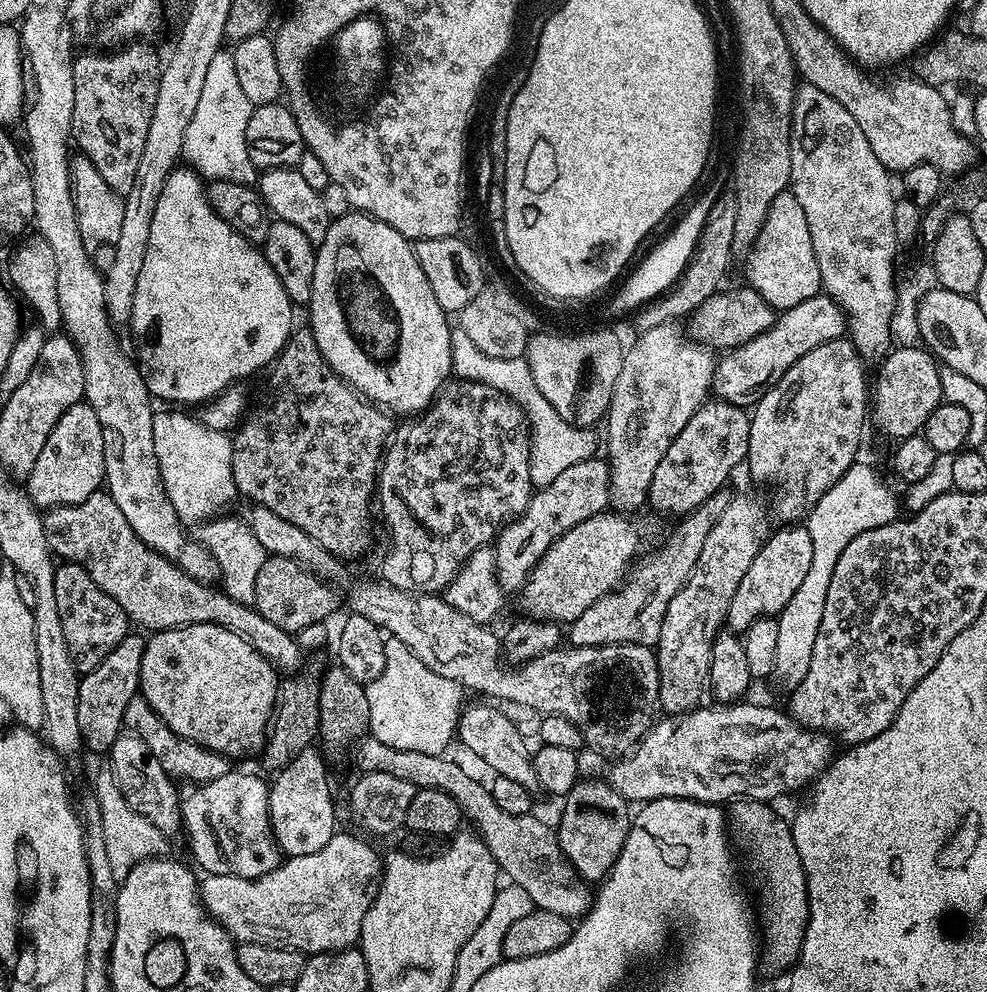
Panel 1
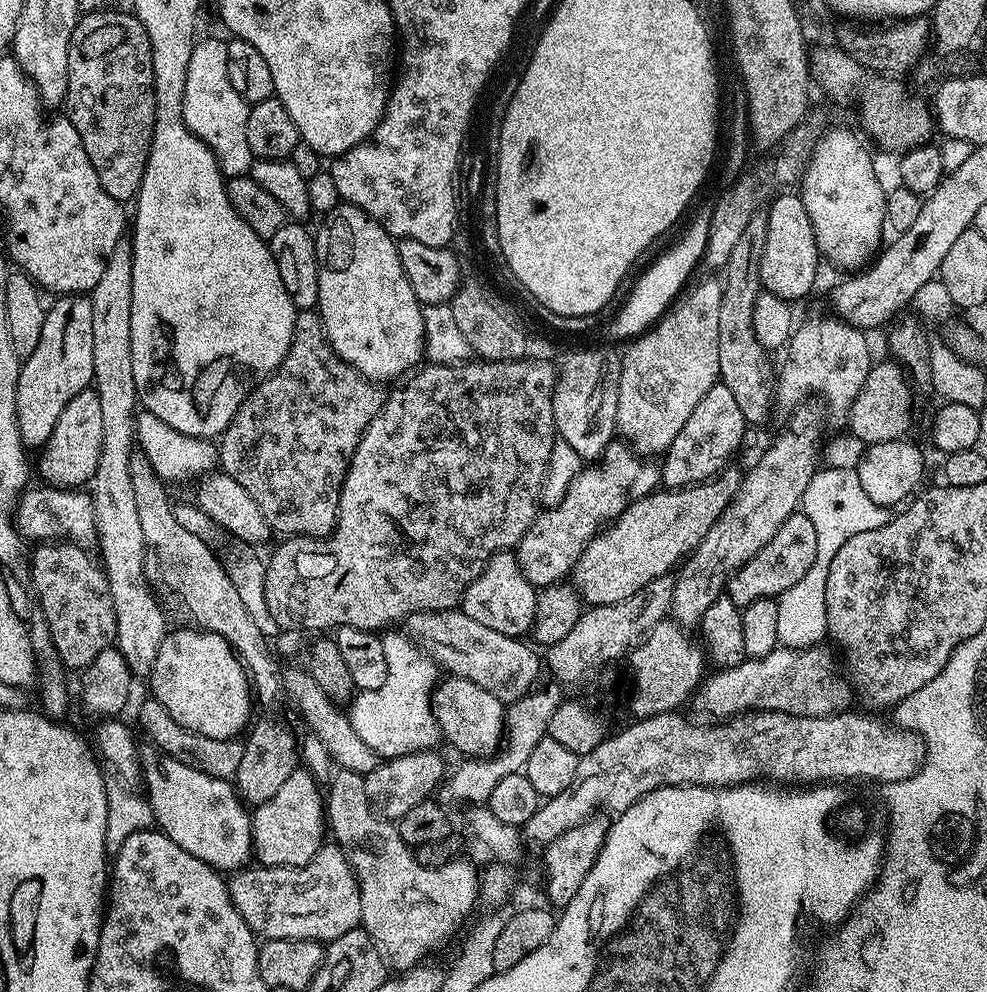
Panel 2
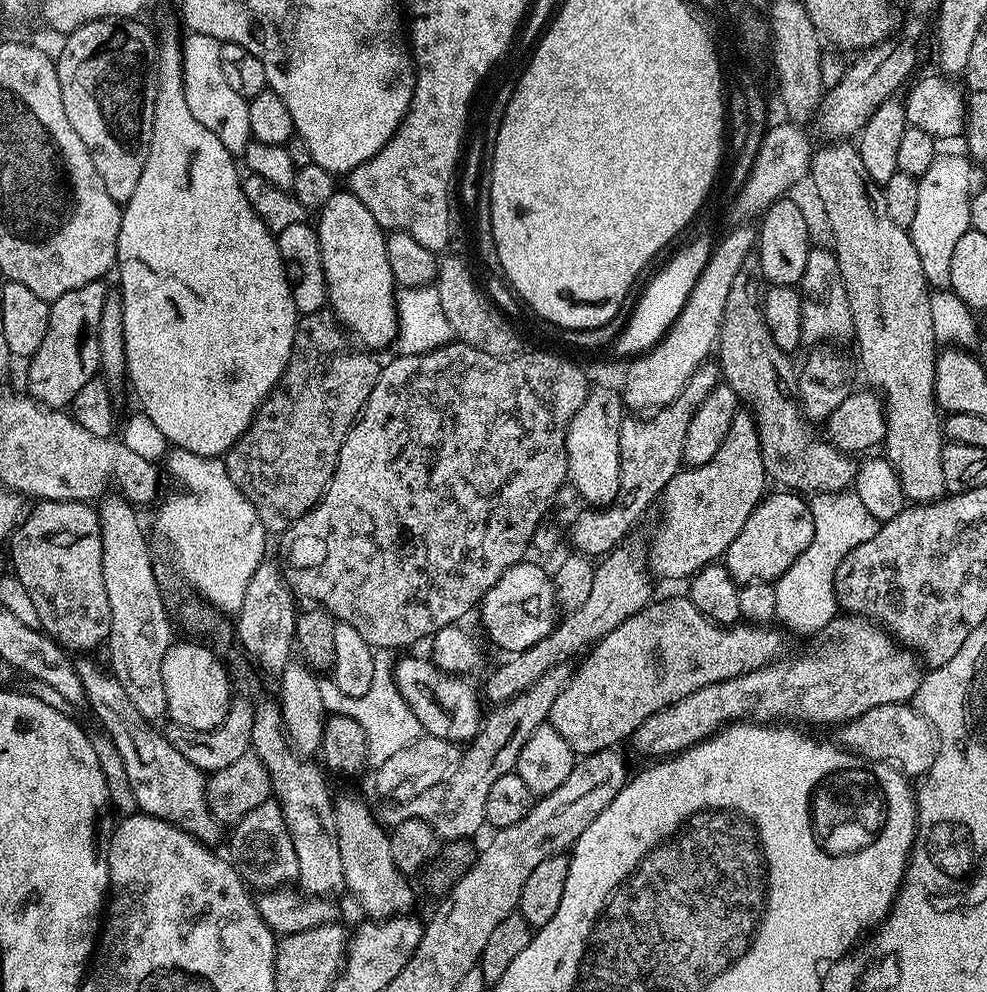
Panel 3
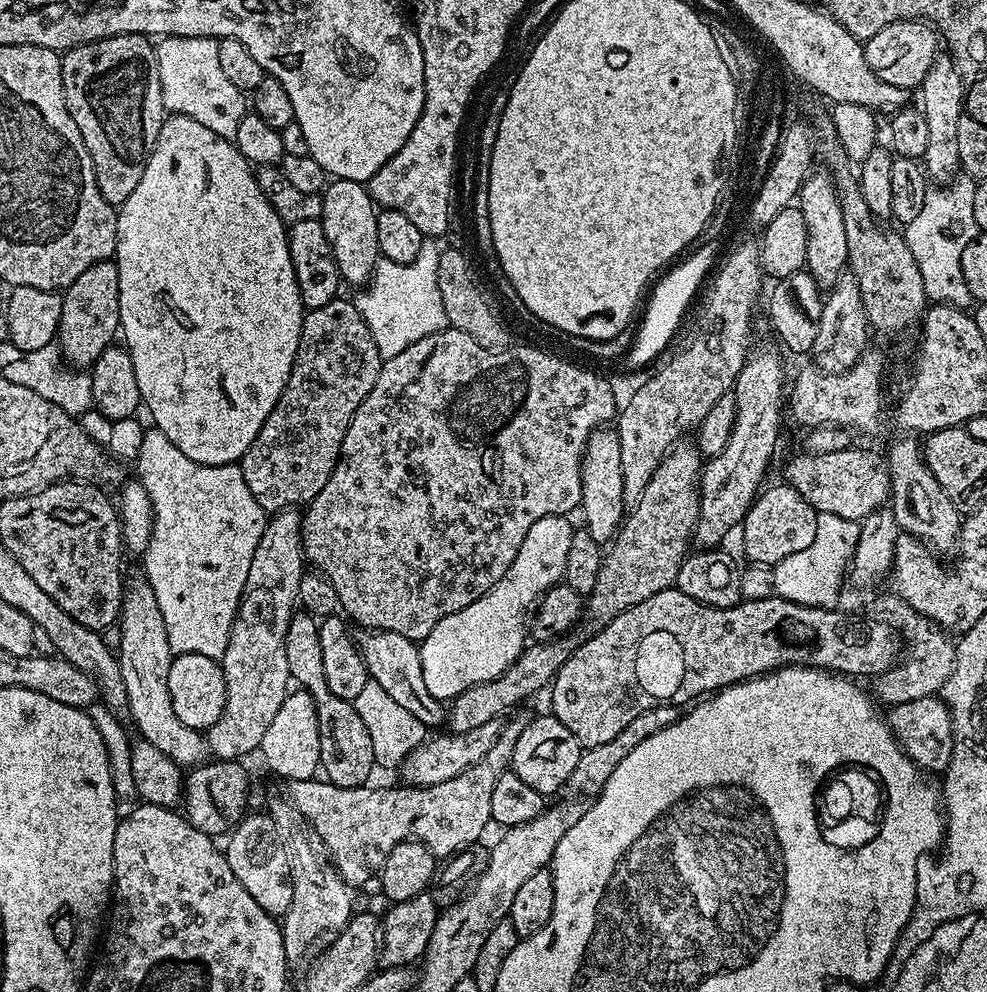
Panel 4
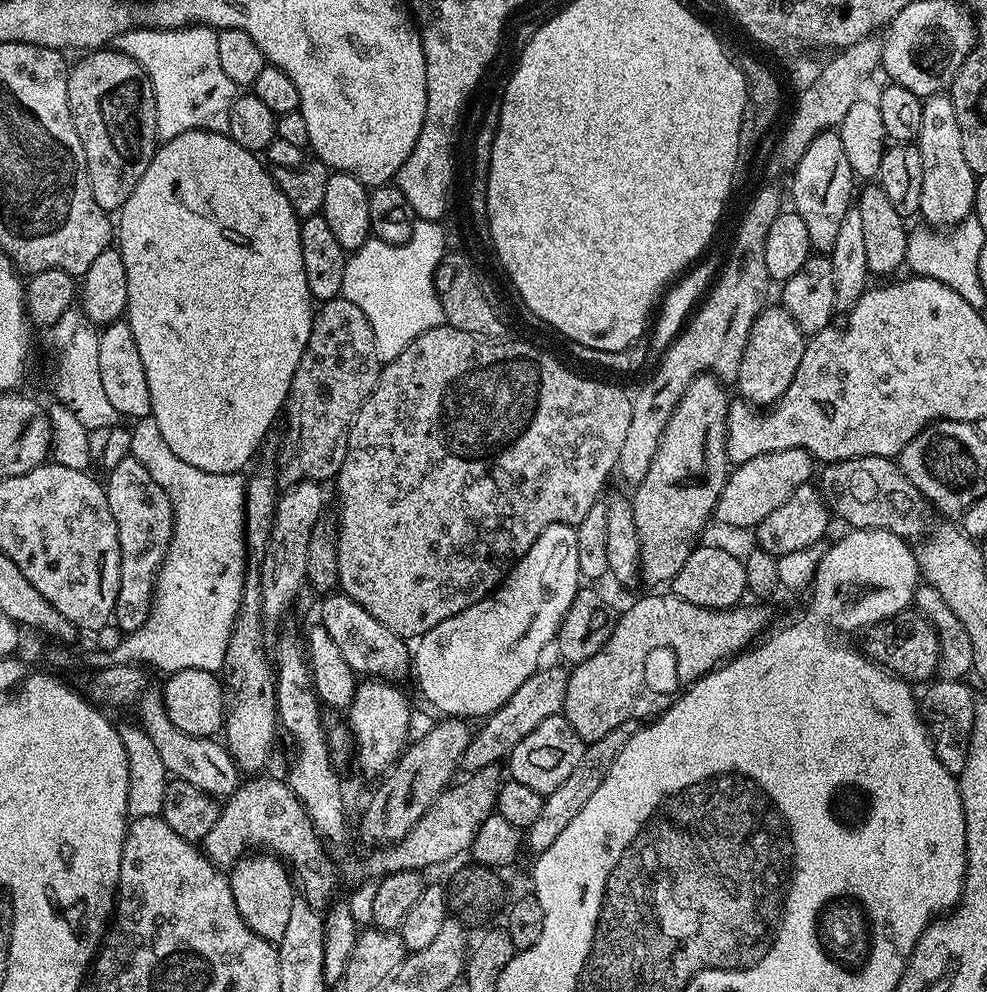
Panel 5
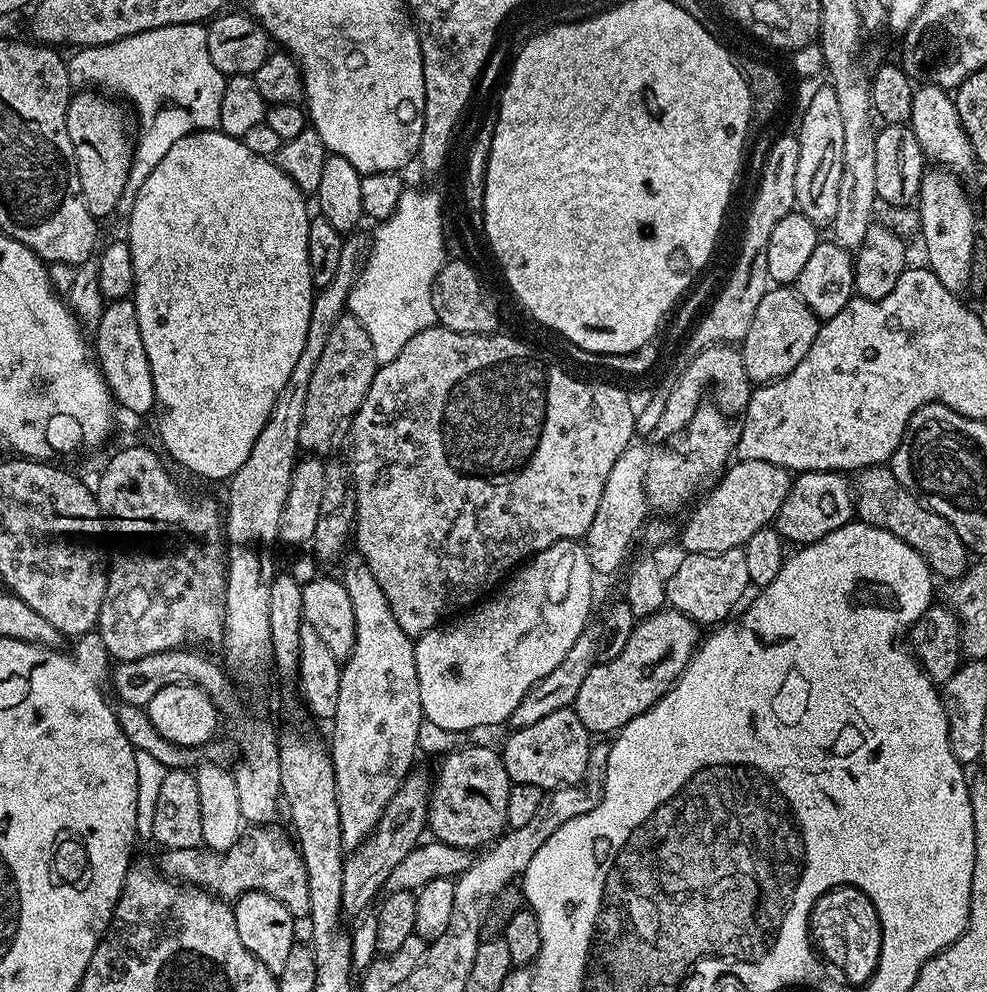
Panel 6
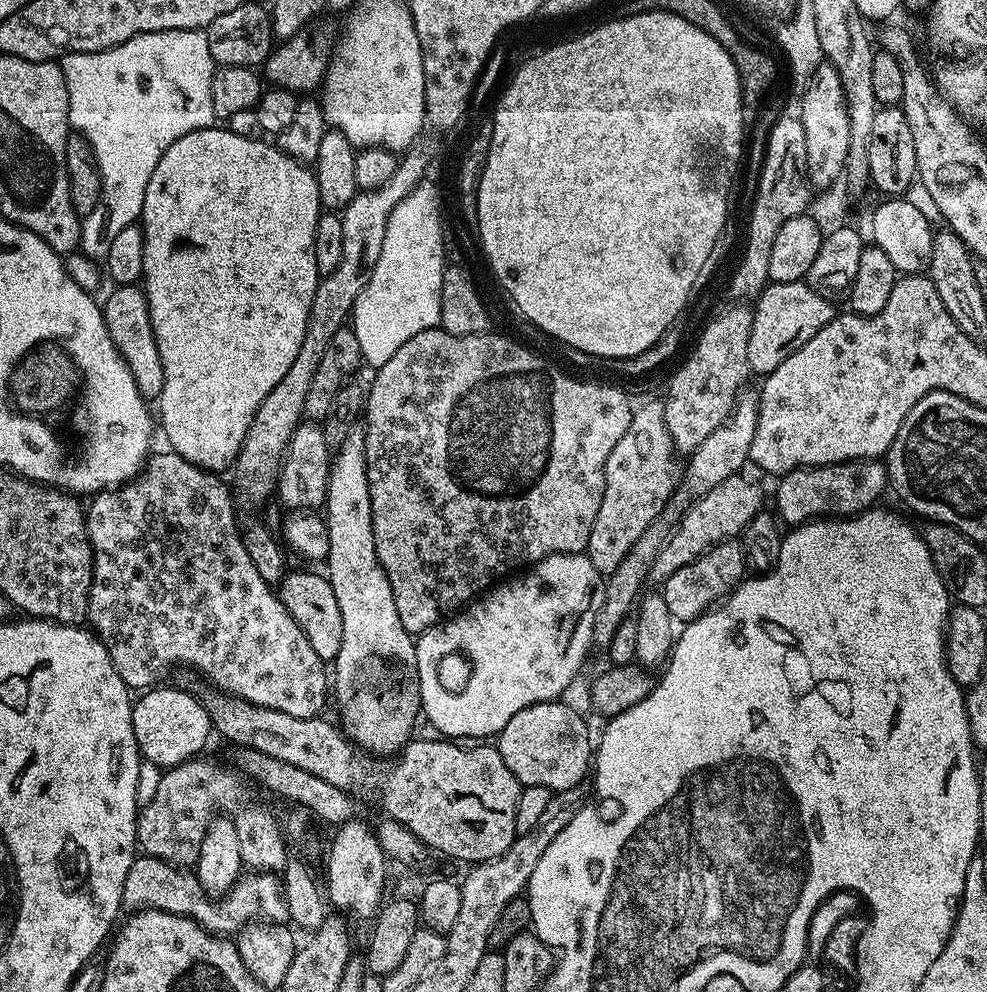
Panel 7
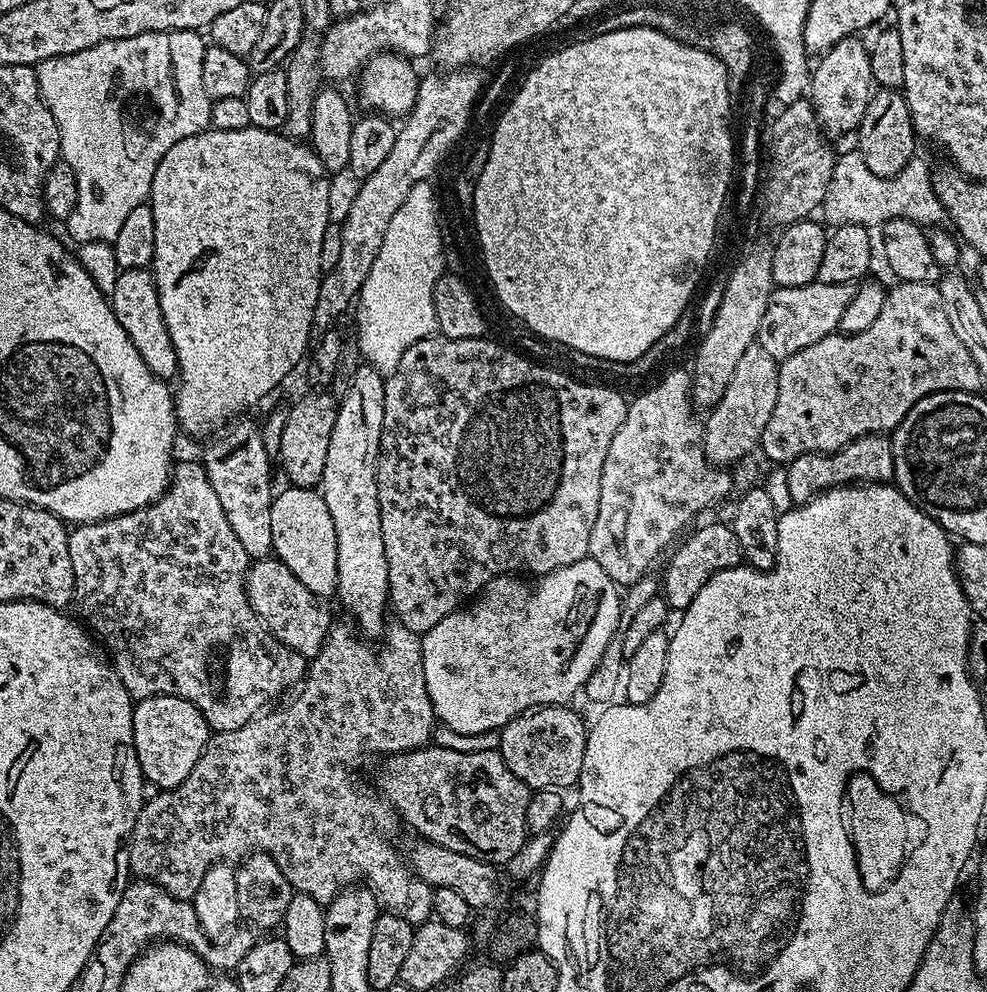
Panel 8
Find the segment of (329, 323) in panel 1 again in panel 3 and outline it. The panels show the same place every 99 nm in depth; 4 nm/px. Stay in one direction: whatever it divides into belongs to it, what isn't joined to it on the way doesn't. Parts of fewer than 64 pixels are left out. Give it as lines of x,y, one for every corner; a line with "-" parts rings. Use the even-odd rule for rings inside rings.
338,190
330,198
330,202
326,202
324,208
319,209
318,216
320,216
320,224
315,225
316,233
320,239
320,249
322,250
322,266
326,274
326,286
328,287
328,304
336,317
340,319
340,323
348,329
349,333
365,349
377,350
376,348
384,348
393,343
396,334
396,297
398,295
398,285
394,274
390,270
390,258
386,258
386,232
381,228
378,222
374,222
374,214
370,214
370,210
366,210
366,206
362,206
362,202
358,202
358,198
352,192
347,190

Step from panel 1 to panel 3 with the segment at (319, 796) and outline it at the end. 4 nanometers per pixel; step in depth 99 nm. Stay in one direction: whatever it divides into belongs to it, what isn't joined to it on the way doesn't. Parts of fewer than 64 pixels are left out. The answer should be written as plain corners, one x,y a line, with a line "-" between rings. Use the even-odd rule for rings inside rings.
275,799
262,802
255,810
250,810
231,829
232,853
230,859
244,883
258,890
275,890
291,885
300,875
298,854
294,850
292,835
286,824
284,812

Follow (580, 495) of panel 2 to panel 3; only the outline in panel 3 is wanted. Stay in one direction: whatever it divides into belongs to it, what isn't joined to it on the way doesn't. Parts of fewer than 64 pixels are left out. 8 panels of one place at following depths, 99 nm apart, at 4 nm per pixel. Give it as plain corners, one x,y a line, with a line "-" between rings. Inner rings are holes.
706,362
688,379
688,385
674,398
674,402
667,404
665,408
655,409
654,414
645,415
641,418
636,414
628,414
624,417
624,425
620,428
620,489
618,498
603,510
584,510
576,520
572,528
572,544
577,553
589,558
600,558
620,547
625,543
628,531
640,520
640,515
651,506
652,503
661,499
664,488
674,478
674,474
681,471
684,464
684,447
686,446
686,429
690,426
690,418
702,402
706,402
706,394
714,390
716,385
721,383
720,369
715,363

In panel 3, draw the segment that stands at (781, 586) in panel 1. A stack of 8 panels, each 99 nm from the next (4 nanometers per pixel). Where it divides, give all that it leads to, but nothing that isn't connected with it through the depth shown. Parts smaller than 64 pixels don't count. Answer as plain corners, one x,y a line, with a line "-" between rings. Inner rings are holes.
772,490
765,495
759,506
746,518
746,526
730,542
722,562
730,570
737,584
749,584
766,580
775,582
780,579
796,559
810,546
814,538
814,514
811,503
803,495
792,490

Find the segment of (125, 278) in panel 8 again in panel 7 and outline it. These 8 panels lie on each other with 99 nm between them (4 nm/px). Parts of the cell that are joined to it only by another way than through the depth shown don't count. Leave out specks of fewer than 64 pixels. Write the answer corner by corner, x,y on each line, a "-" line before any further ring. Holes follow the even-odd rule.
122,284
111,289
105,300
102,300
102,311
106,330
110,334
110,342
116,344
120,357
126,362
130,374
134,374
134,382
145,400
159,401
162,394
162,358
158,358
158,346
154,338
154,326
150,326
150,310
148,299
140,284

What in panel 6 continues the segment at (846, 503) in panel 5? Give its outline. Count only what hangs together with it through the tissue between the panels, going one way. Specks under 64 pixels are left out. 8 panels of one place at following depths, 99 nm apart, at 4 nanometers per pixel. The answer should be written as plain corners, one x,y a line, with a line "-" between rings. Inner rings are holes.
891,467
861,468
855,473
854,512
863,523
873,524
898,538
902,538
902,542
910,545
928,563
929,568
941,581
958,580
970,567
970,553
962,542
962,538
958,538
958,530
954,530
954,526
950,522
946,522
946,518
942,518
942,514
930,510
921,503
913,492
906,490
906,486
902,486
902,482
898,482
898,478
894,478

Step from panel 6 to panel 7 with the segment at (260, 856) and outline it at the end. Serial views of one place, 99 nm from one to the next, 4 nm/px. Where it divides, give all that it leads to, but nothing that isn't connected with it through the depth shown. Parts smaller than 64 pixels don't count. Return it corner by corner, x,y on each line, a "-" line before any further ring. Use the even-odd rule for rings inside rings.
143,854
137,855
136,861
130,866
130,874
126,874
126,886
122,890
122,898
125,909
157,908
170,914
189,916
209,932
217,934
239,933
249,922
282,924
288,920
284,885
275,875
241,875
236,885
217,903
200,885
195,871
177,868
174,864

